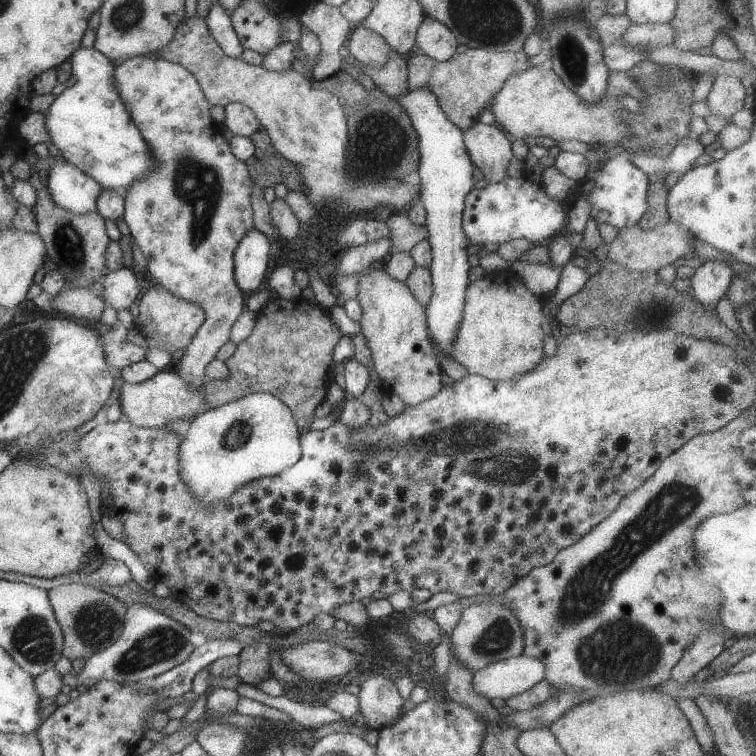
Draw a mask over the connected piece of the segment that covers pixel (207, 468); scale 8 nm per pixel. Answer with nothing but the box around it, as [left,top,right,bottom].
[179,392,301,506]

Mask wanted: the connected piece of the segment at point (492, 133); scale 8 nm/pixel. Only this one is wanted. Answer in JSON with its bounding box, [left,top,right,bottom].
[462,121,513,183]

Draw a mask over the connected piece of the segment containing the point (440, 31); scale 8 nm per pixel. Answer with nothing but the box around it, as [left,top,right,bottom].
[414,17,456,61]

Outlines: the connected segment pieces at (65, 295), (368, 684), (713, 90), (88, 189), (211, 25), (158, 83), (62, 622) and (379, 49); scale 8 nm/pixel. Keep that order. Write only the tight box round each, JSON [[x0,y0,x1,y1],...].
[[49,287,104,321],[358,676,401,730],[705,76,744,120],[46,161,101,214],[204,2,243,59],[113,55,253,388],[47,583,127,661],[345,24,391,68]]

